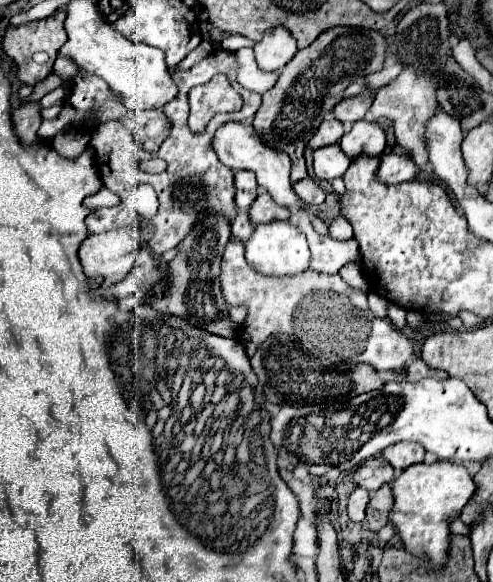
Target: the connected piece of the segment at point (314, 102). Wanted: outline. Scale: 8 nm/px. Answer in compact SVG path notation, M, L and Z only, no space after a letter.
M332 27L324 31L310 47L300 49L280 71L280 77L272 89L262 95L262 105L254 115L252 127L262 141L276 151L284 151L292 159L292 181L306 177L304 149L306 139L318 131L320 123L332 113L338 101L344 97L344 89L352 79L376 73L384 69L384 61L390 55L386 51L386 37L380 31L368 31L370 39L340 39L340 33L352 33L354 27Z

